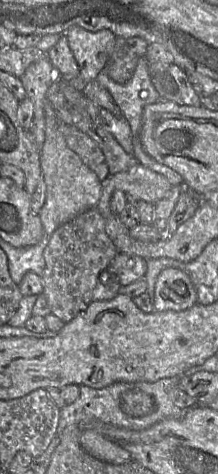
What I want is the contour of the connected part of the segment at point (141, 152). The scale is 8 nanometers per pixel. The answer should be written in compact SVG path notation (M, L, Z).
M145 57L139 60L133 77L126 83L118 83L113 81L105 70L99 73L96 81L108 90L119 108L120 115L114 115L109 110L101 108L101 116L108 125L109 131L117 139L124 151L128 154L134 155L138 163L165 176L172 186L184 186L182 176L170 167L157 162L148 153L146 153L139 140L144 107L148 104L162 100L151 81L149 65Z

